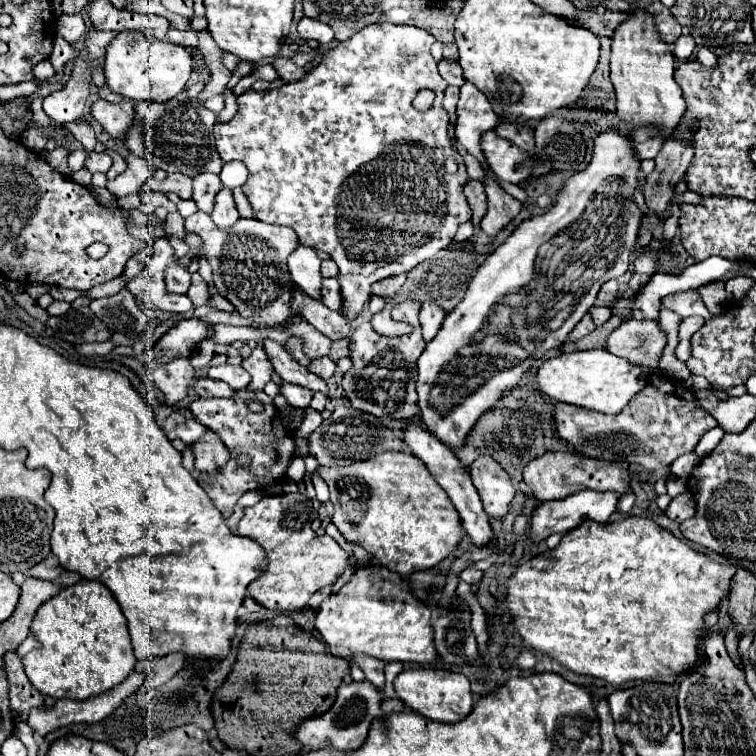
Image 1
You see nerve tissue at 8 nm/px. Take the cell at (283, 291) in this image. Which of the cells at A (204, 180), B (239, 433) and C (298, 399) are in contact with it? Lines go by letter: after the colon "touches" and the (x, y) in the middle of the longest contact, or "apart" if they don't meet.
A: touches (205, 211)
B: apart
C: apart

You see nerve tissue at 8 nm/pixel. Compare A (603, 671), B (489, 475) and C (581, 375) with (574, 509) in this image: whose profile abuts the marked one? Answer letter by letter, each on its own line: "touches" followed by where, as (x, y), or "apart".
A: touches (582, 522)
B: apart
C: apart

